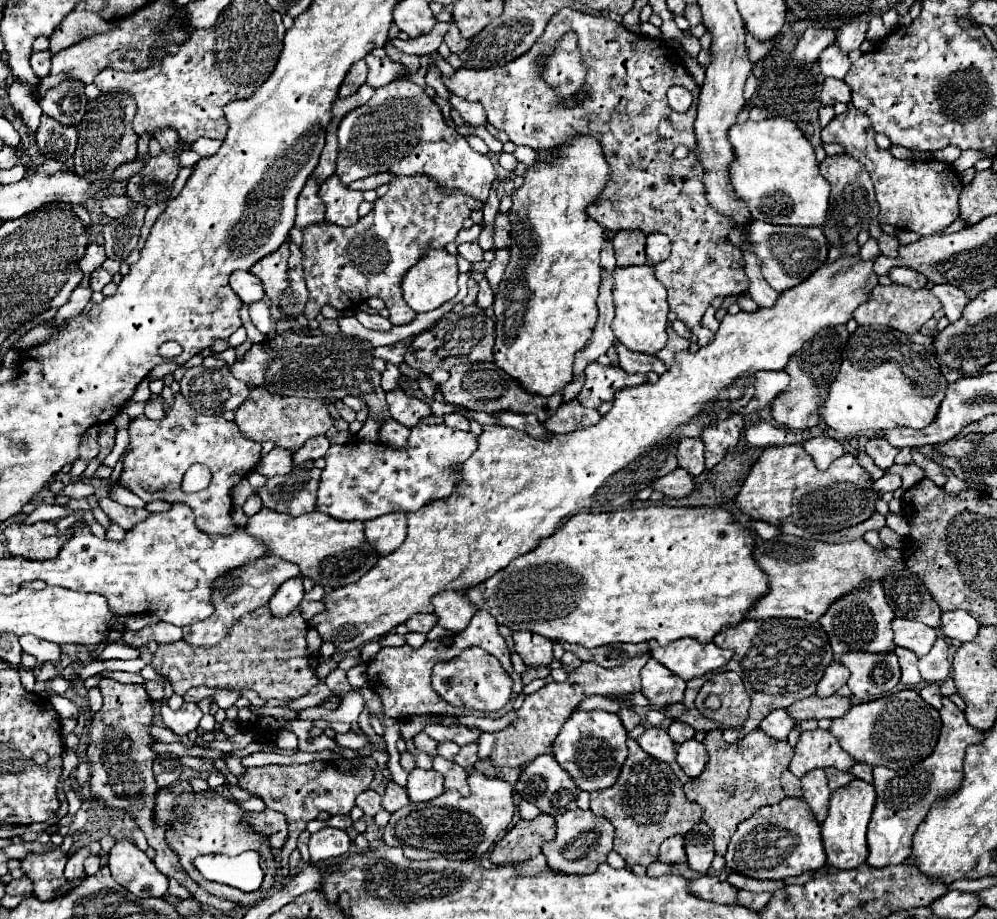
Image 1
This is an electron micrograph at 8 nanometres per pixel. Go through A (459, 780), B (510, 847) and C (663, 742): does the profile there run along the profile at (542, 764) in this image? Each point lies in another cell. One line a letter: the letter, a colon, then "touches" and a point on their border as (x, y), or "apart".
A: apart
B: touches (548, 814)
C: apart

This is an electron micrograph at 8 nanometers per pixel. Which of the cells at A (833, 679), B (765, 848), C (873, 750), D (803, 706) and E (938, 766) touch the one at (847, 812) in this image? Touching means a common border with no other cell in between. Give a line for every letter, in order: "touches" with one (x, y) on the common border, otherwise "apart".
A: apart
B: touches (823, 843)
C: apart
D: apart
E: touches (869, 821)

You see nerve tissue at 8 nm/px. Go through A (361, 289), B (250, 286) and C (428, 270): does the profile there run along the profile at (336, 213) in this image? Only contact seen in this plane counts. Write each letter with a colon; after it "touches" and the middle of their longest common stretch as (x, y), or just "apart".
A: touches (342, 225)
B: apart
C: apart

